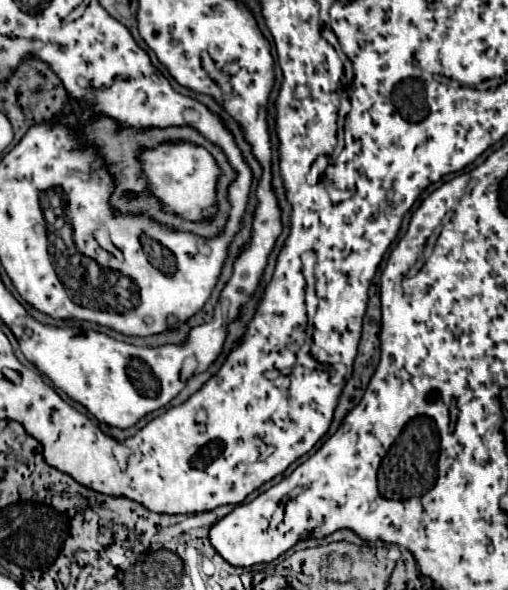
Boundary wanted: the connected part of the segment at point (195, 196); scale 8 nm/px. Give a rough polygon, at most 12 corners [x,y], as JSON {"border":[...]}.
{"border":[[203,146],[139,150],[147,192],[189,222],[215,218],[221,168]]}

